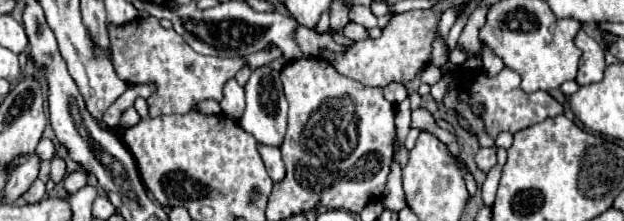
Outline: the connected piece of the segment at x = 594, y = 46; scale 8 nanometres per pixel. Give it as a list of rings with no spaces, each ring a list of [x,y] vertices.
[[[579,31],[579,35],[575,37],[575,43],[583,51],[575,81],[579,85],[589,85],[589,83],[601,81],[603,79],[603,71],[607,67],[605,65],[605,47],[601,47],[585,31]]]

